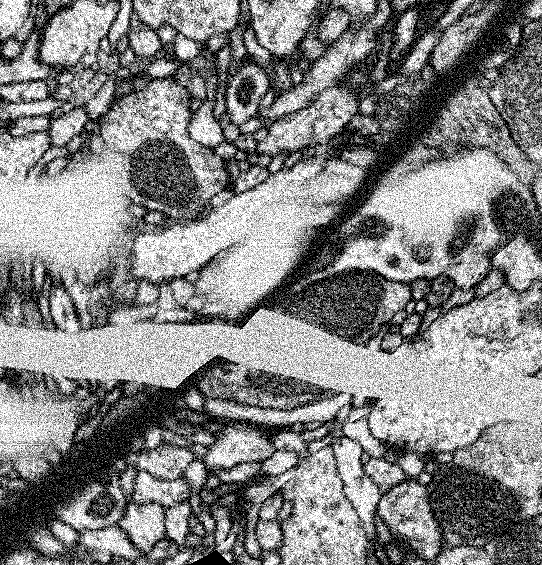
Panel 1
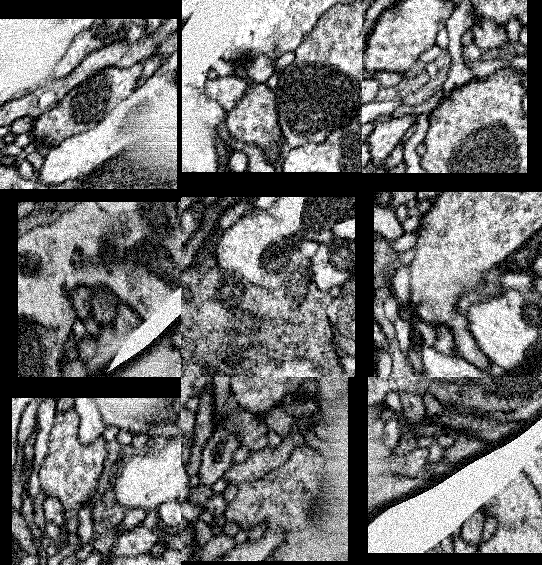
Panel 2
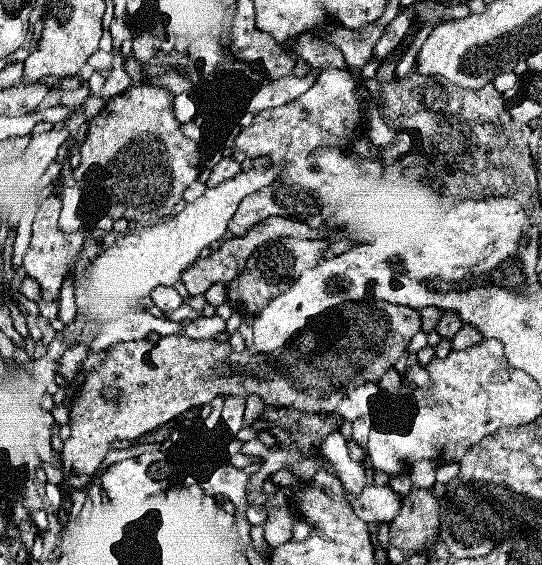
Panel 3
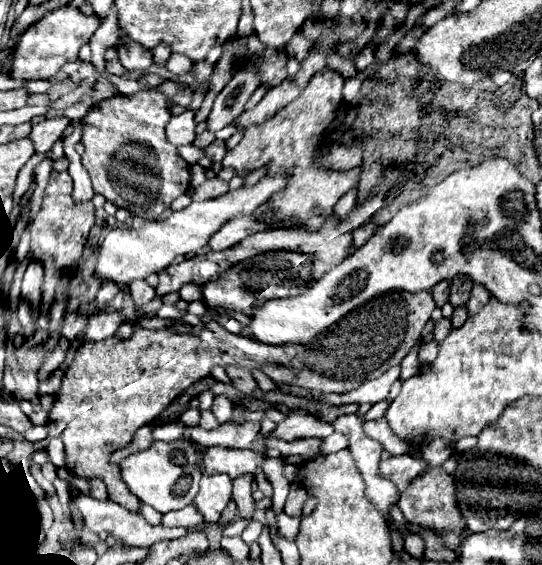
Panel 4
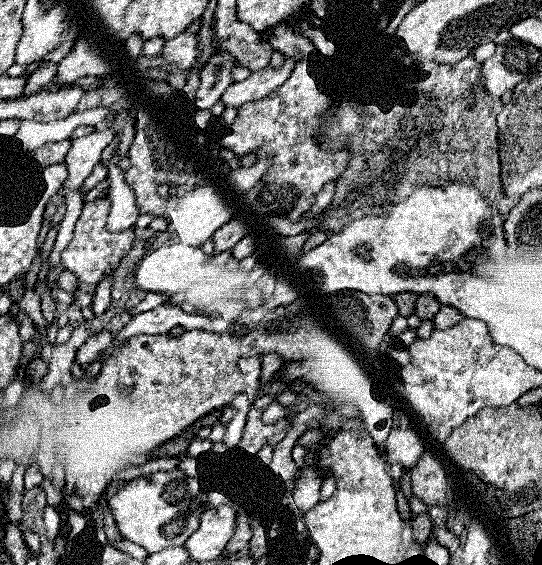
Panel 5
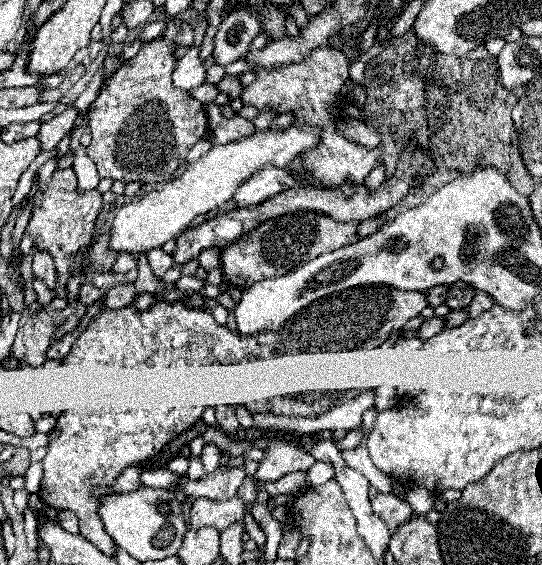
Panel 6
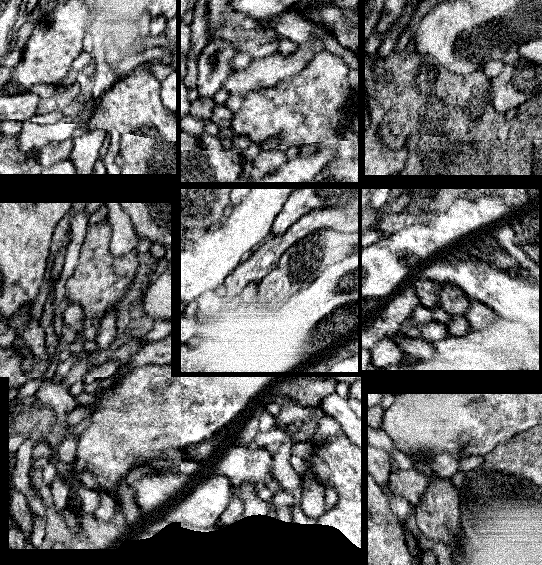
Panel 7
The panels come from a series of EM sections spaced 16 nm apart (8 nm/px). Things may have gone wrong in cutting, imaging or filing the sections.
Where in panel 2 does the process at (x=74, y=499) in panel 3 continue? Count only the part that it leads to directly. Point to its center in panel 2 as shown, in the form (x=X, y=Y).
(x=428, y=333)

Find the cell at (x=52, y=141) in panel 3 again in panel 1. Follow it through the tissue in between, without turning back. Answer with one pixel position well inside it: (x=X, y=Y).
(x=72, y=124)

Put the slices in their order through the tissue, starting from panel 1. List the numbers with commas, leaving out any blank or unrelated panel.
1, 6, 4, 2, 7, 5, 3

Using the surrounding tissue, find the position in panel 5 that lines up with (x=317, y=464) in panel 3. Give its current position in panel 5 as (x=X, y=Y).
(x=346, y=411)

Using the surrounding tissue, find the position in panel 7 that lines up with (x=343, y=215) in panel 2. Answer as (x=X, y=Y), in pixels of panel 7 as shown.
(x=531, y=36)

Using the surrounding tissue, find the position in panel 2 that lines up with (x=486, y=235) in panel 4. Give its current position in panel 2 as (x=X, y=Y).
(x=128, y=245)

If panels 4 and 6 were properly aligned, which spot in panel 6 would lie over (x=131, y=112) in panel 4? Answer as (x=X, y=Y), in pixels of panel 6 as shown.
(x=136, y=75)

